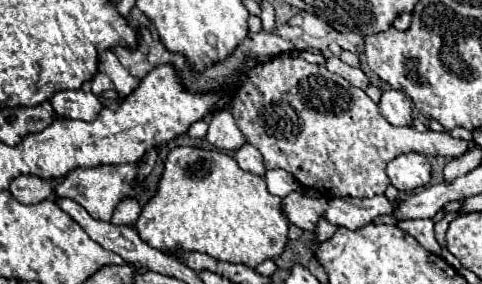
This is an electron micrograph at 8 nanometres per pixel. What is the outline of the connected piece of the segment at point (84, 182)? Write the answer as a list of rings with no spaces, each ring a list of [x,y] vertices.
[[[99,165],[99,167],[89,167],[89,169],[77,169],[69,171],[63,183],[55,187],[55,195],[61,199],[71,199],[79,203],[81,207],[87,209],[87,213],[93,219],[109,221],[113,209],[123,197],[139,195],[139,187],[133,189],[133,181],[137,179],[137,165],[125,165],[125,167],[109,167],[109,165]]]

